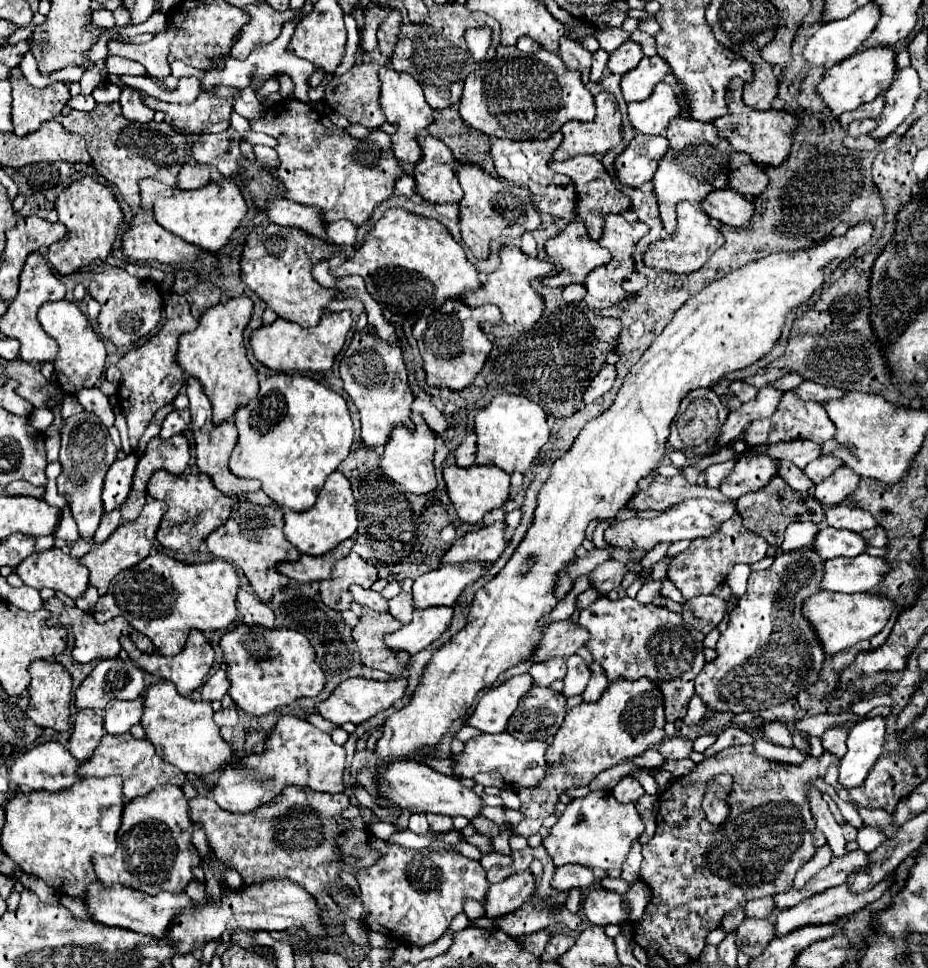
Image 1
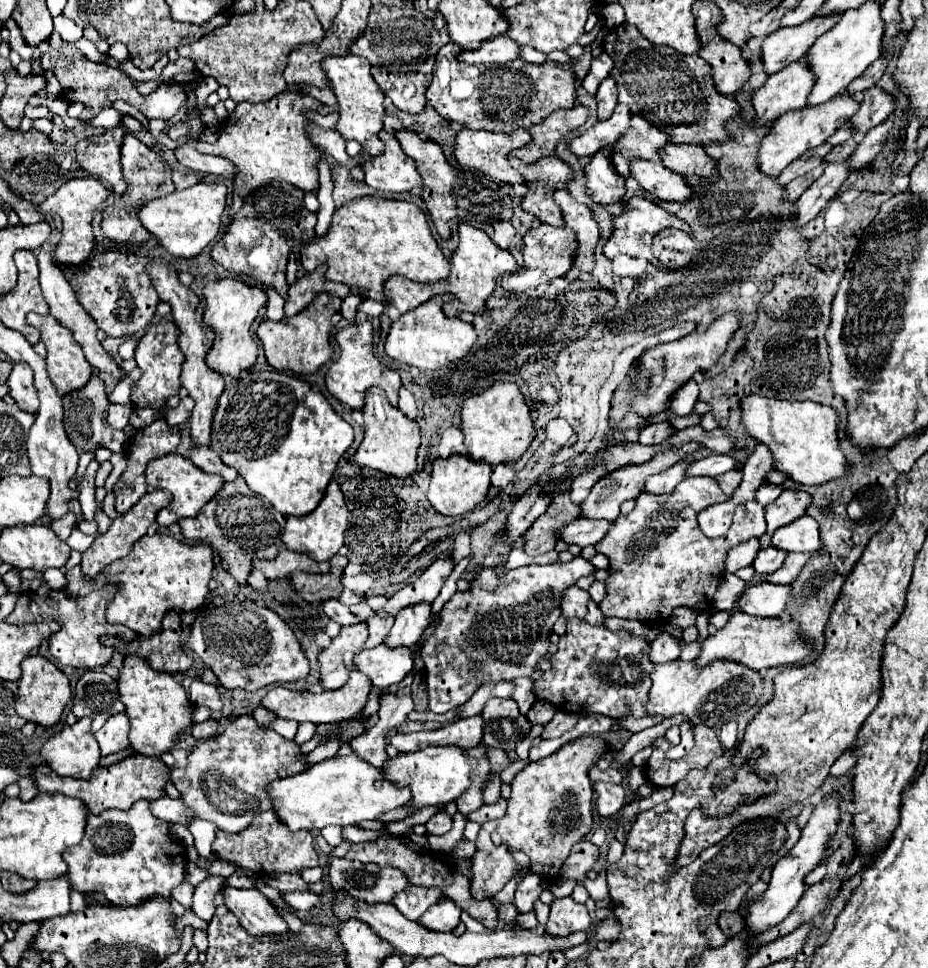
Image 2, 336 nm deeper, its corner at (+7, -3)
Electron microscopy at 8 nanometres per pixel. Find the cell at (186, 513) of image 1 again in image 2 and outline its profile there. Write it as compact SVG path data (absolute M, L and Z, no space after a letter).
M169 453L169 455L163 455L163 457L157 457L157 459L149 461L145 475L147 475L147 485L151 489L165 489L173 495L171 503L157 513L157 523L161 527L169 527L183 517L195 517L201 511L201 507L207 501L211 501L217 495L217 491L223 487L223 477L221 475L203 473L199 467L195 467L189 459L181 457L179 453Z

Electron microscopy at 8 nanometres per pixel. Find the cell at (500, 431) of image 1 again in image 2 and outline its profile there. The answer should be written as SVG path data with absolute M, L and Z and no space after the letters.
M497 381L483 393L469 397L461 409L461 429L465 435L467 455L473 461L485 461L489 465L515 463L535 437L529 405L517 383Z

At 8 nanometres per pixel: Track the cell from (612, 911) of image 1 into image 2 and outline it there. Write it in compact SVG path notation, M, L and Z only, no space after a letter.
M563 897L551 903L551 913L545 929L557 937L567 937L569 933L587 931L589 925L591 917L587 907L575 903L571 897Z

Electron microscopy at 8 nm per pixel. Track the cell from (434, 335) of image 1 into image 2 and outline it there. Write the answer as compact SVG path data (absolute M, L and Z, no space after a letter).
M441 293L441 297L433 297L433 301L419 305L417 309L411 309L405 315L401 315L389 329L389 335L385 339L385 353L401 363L421 369L421 371L439 369L439 367L449 365L455 359L465 357L467 351L471 349L471 345L475 343L477 333L471 323L445 317L445 313L441 311L441 303L451 301L451 299L453 297L449 293L447 295Z

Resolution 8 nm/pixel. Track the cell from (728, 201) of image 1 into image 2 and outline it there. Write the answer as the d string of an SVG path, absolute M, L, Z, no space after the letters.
M633 159L629 161L629 173L643 191L651 193L659 201L685 203L693 195L689 183L681 175L663 167L659 161Z

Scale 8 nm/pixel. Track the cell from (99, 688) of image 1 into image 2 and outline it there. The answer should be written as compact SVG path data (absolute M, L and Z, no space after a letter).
M101 669L85 671L77 681L71 711L77 719L91 717L93 733L99 731L111 715L125 711L125 705L119 701L117 681Z

